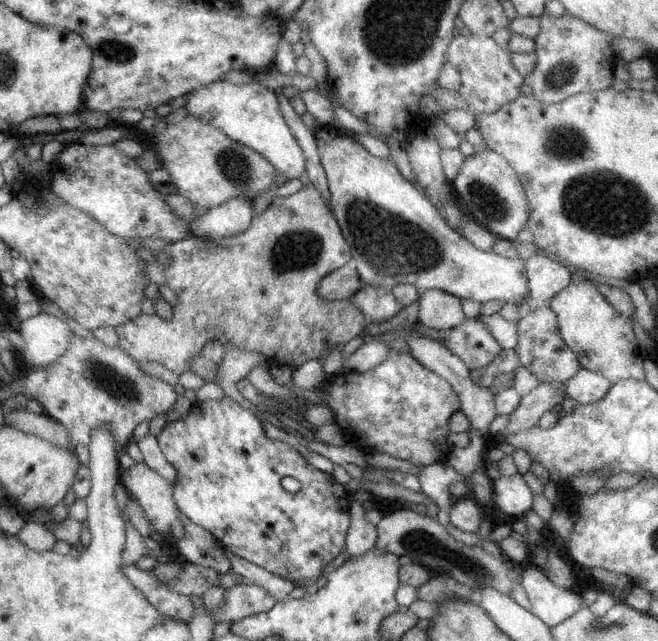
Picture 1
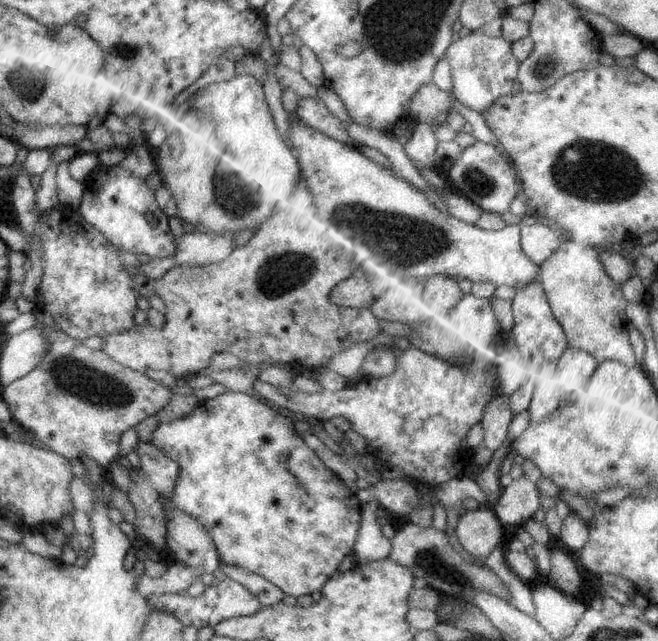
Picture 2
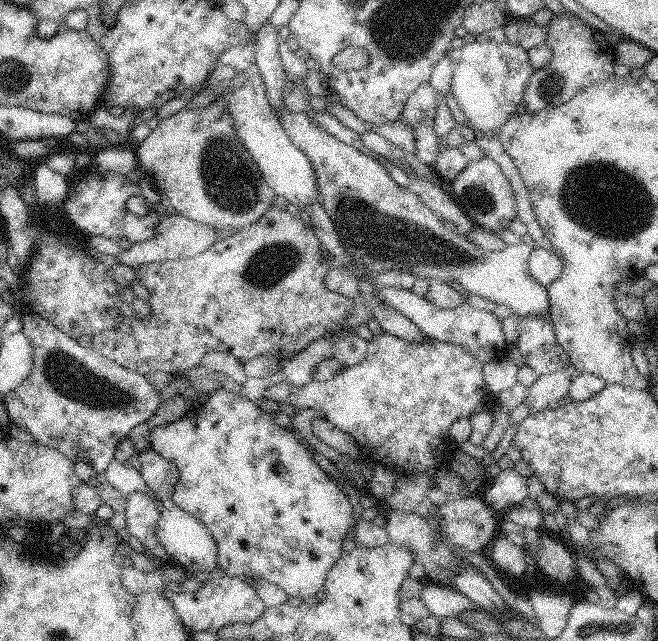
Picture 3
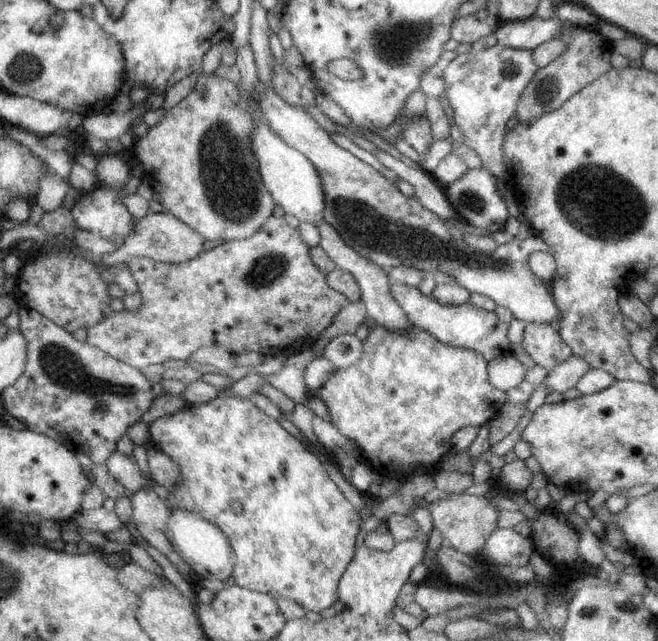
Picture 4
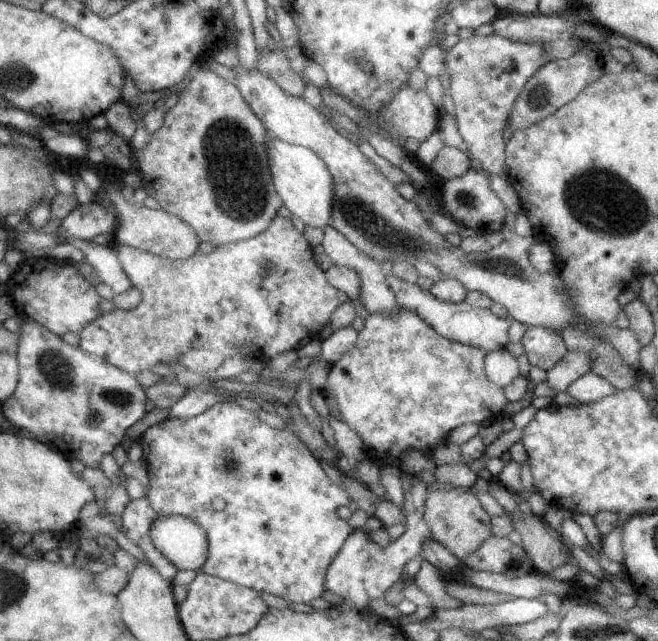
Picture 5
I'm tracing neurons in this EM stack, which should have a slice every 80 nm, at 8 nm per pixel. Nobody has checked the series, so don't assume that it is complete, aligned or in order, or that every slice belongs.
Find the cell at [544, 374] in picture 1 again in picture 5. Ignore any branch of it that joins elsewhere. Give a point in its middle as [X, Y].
[545, 349]

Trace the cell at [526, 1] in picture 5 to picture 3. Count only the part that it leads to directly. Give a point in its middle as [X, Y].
[523, 2]

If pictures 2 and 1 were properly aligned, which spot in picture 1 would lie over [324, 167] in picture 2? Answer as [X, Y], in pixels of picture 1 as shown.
[337, 160]

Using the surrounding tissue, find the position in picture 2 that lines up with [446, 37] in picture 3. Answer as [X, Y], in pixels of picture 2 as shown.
[441, 29]

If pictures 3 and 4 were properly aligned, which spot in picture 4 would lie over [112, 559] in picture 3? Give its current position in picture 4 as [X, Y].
[120, 556]

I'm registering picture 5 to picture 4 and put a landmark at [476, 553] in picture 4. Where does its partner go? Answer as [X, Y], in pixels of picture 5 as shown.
[473, 558]

